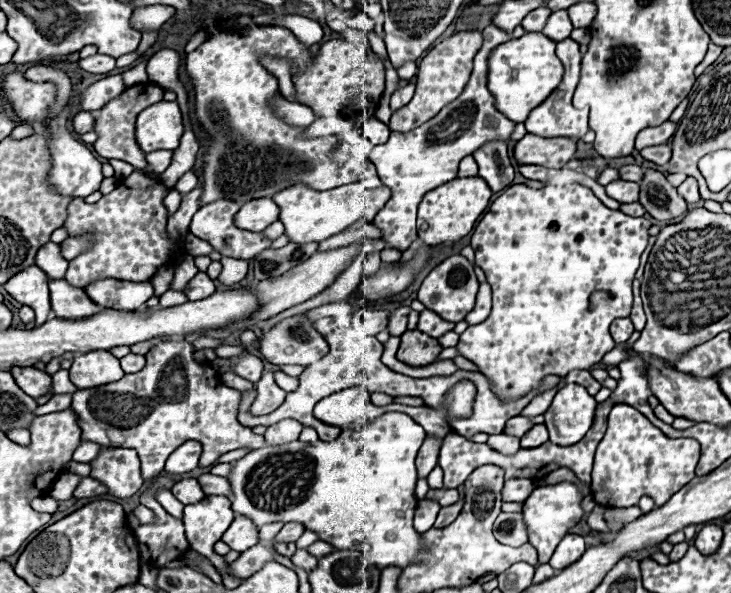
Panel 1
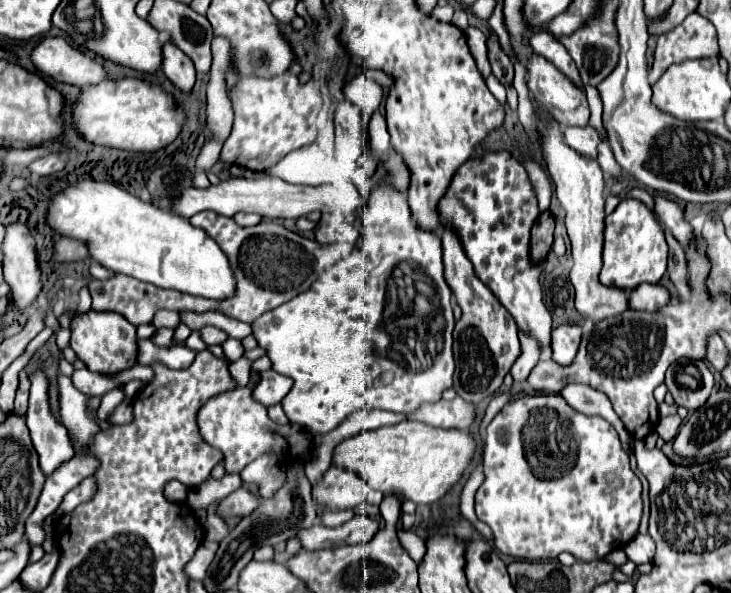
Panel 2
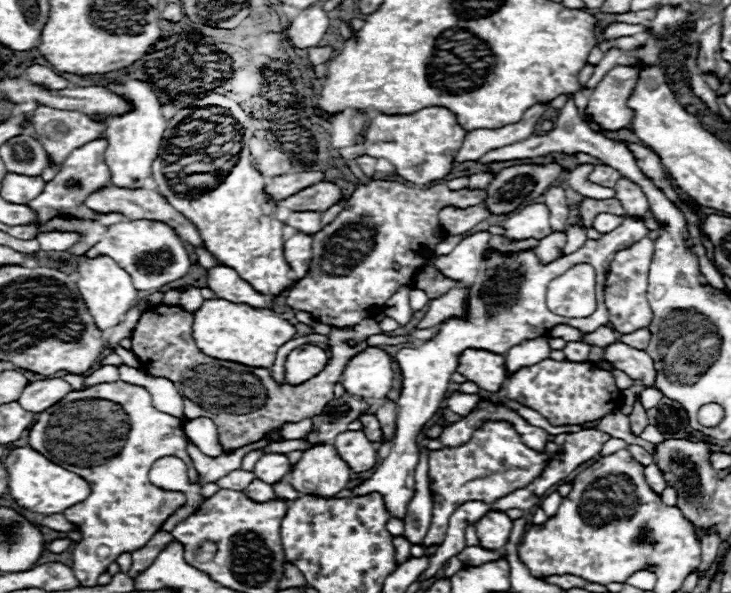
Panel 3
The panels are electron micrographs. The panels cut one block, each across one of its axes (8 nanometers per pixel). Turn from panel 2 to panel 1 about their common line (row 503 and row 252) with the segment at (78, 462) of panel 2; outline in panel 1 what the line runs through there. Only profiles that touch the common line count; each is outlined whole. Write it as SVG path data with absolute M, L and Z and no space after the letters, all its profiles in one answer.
M48 242L38 250L36 264L44 268L48 278L56 278L56 280L64 278L66 268L68 268L68 260L64 260L60 254L60 244L54 244L54 242Z

